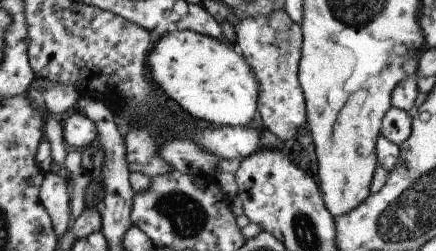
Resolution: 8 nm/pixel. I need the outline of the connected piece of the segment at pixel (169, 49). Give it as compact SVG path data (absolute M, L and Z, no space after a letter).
M191 30L176 31L164 35L155 43L148 53L147 63L153 81L165 91L169 101L195 119L216 123L218 126L249 126L257 122L260 83L235 45L227 45Z

